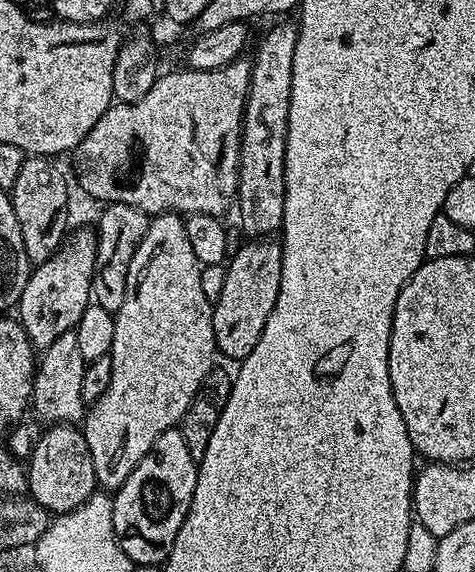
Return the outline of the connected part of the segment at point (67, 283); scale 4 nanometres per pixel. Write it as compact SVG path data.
M79 227L74 231L75 228L64 238L63 246L56 251L53 257L49 257L49 261L38 264L32 270L17 304L18 321L36 349L45 349L49 345L53 345L53 341L57 341L57 337L61 337L61 333L74 331L81 321L81 313L85 313L87 304L92 302L91 282L95 272L96 232L92 228L90 231L87 227Z

